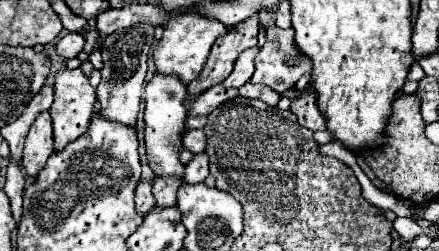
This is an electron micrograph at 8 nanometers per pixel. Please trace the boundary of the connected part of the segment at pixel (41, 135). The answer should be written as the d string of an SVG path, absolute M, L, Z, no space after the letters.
M43 111L33 121L23 151L23 167L29 177L35 177L53 155L53 127L51 127L51 113Z

